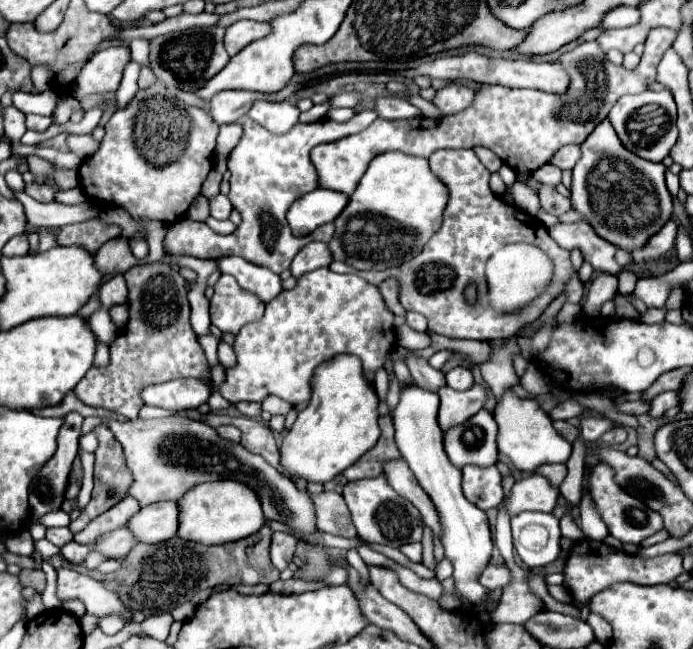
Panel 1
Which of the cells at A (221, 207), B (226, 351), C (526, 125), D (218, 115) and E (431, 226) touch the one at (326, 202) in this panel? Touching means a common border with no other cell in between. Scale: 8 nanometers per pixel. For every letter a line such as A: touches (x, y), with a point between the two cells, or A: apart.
A: apart
B: apart
C: touches (334, 191)
D: apart
E: touches (342, 209)

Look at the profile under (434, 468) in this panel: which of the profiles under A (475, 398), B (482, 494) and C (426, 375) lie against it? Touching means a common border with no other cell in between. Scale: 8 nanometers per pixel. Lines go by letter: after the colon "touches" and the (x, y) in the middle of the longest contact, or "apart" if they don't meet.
A: touches (438, 411)
B: touches (466, 497)
C: touches (424, 389)

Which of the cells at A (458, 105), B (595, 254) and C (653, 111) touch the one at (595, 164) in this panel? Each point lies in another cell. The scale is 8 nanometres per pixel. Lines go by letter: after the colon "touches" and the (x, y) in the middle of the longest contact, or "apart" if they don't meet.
A: apart
B: touches (599, 234)
C: touches (626, 147)

